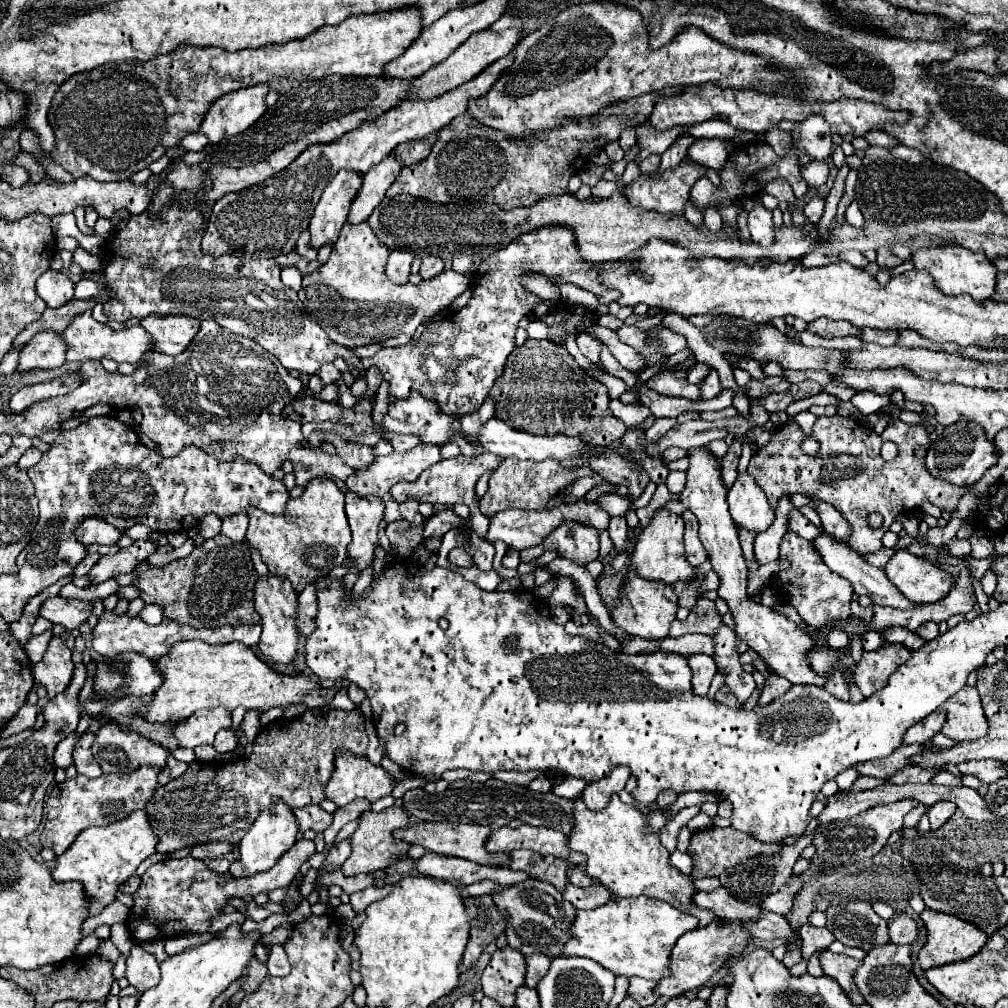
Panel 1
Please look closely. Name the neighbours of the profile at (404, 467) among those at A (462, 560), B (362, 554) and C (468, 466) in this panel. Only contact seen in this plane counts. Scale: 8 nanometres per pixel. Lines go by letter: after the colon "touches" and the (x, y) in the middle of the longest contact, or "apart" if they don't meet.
A: apart
B: touches (374, 495)
C: touches (408, 480)

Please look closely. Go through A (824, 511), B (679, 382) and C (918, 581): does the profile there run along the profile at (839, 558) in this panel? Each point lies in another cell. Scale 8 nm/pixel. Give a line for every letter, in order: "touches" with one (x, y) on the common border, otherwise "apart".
A: touches (834, 536)
B: apart
C: touches (897, 588)

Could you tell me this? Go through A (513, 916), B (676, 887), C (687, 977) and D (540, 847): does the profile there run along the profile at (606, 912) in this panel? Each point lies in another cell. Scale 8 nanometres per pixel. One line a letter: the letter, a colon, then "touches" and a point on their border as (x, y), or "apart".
A: touches (568, 932)
B: touches (669, 904)
C: touches (670, 952)
D: apart

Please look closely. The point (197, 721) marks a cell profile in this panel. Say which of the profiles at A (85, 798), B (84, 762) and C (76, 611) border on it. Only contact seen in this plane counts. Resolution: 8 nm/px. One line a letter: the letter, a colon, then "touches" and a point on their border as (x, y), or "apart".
A: apart
B: apart
C: apart

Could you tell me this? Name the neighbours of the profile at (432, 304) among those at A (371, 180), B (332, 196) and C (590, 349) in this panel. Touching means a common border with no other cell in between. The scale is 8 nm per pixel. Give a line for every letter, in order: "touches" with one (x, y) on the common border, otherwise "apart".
A: touches (357, 223)
B: touches (339, 232)
C: apart

